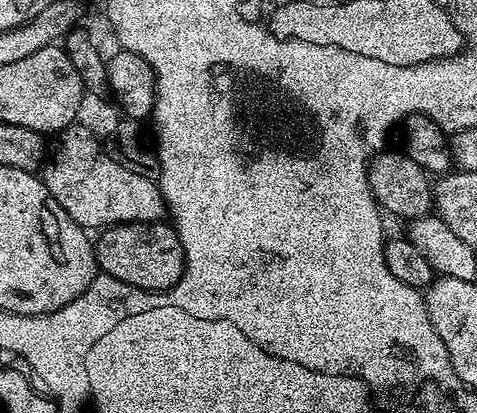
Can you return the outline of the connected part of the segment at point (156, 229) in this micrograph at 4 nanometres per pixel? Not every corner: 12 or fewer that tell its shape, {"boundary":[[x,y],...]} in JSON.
{"boundary":[[168,221],[100,231],[97,268],[123,284],[170,290],[185,253]]}

